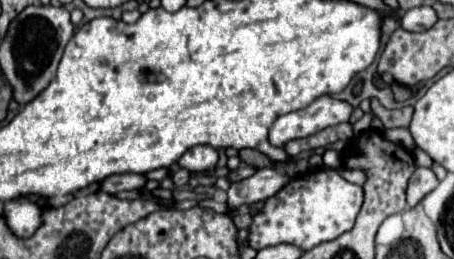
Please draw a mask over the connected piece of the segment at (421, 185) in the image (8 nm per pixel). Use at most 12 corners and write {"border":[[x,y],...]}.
{"border":[[416,168],[406,188],[408,206],[416,206],[438,186],[430,168]]}

